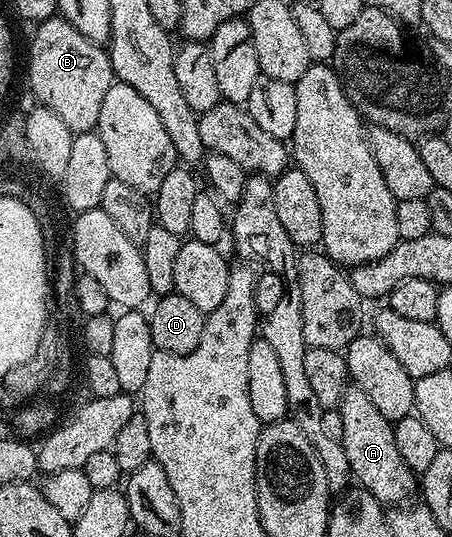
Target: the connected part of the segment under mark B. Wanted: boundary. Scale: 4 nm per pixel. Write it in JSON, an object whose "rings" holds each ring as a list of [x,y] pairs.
{"rings":[[[52,19],[38,22],[31,41],[31,85],[38,104],[48,105],[72,133],[90,133],[101,115],[103,93],[113,84],[111,58],[102,44],[80,37],[68,21]]]}

